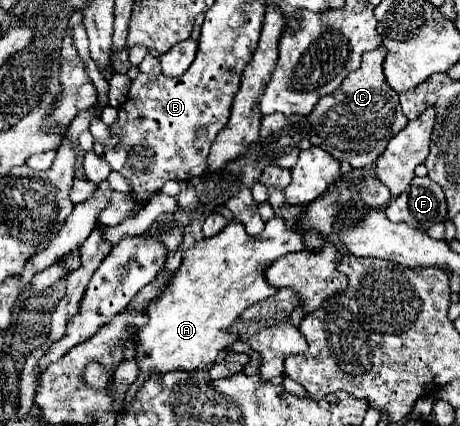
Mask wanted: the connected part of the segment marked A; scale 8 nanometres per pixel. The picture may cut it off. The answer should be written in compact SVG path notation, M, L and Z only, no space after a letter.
M338 178L320 198L304 206L302 216L290 230L284 218L274 216L266 222L260 236L250 236L238 220L232 220L216 236L200 240L184 254L184 262L174 274L168 292L148 304L150 320L138 332L138 366L142 370L156 368L158 374L166 374L172 370L198 370L214 364L218 352L238 340L238 334L228 332L228 326L232 326L248 306L278 292L268 284L266 268L290 252L306 250L306 232L316 232L326 238L340 228L346 214L352 216L358 212L352 198L350 182Z

